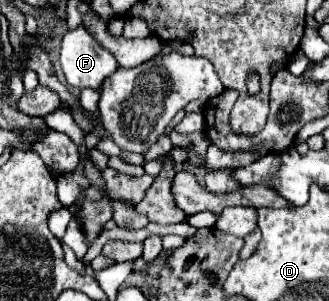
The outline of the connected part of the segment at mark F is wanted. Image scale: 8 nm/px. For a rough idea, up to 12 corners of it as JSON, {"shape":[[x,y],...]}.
{"shape":[[80,26],[60,64],[74,88],[100,90],[116,58]]}

